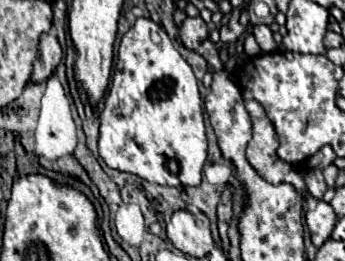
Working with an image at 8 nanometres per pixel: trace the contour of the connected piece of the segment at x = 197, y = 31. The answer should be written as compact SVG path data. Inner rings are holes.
M186 17L180 27L180 39L188 49L198 49L204 39L208 39L208 23L202 17Z

